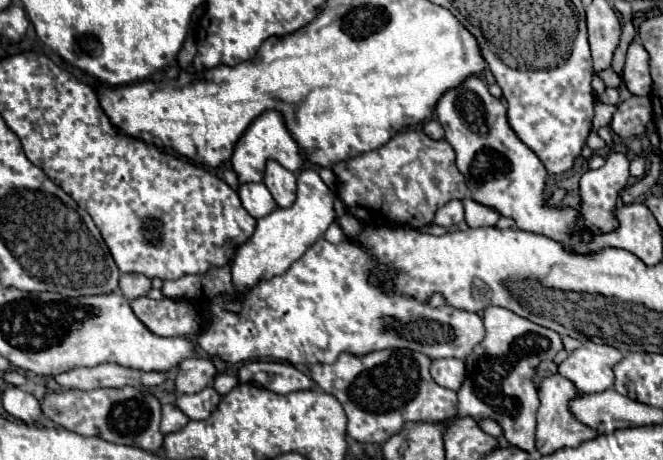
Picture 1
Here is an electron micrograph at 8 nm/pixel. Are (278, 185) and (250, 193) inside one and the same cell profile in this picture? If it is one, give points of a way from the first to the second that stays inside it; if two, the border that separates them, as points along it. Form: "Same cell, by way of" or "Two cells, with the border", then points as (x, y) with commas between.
Two cells, with the border (263, 183), (269, 189), (269, 192), (271, 193), (271, 196), (273, 196), (273, 200), (275, 200), (278, 207)

